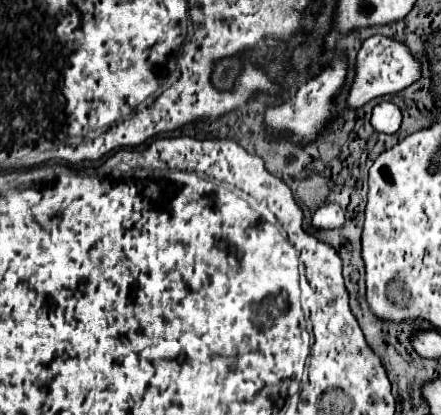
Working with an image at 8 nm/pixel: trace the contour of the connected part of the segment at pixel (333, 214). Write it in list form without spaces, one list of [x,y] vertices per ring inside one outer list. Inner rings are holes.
[[[335,203],[321,205],[313,214],[311,224],[316,229],[339,229],[345,225],[343,209]]]

